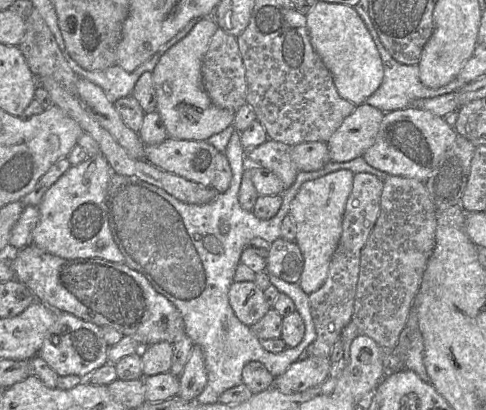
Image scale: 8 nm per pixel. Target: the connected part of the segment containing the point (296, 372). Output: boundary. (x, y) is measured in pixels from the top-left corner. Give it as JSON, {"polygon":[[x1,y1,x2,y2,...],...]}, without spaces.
{"polygon":[[329,357,298,359,284,374,275,377,273,387,285,394,303,392,324,382,334,369]]}

